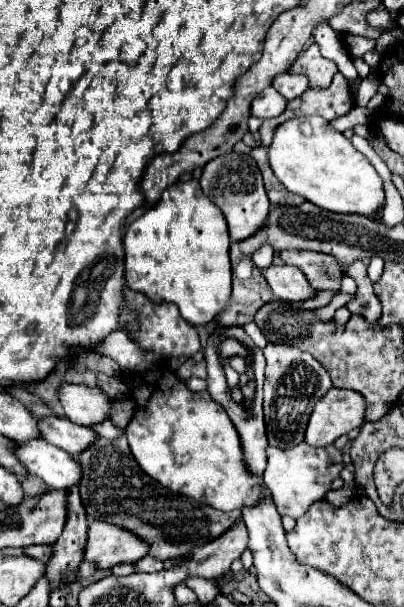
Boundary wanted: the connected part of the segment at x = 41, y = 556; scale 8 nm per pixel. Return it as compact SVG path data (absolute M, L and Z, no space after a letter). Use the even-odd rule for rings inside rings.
M34 545L34 547L28 547L28 549L24 549L24 553L28 555L28 557L32 557L32 559L38 559L38 561L42 561L42 563L46 563L48 559L50 559L50 545Z

